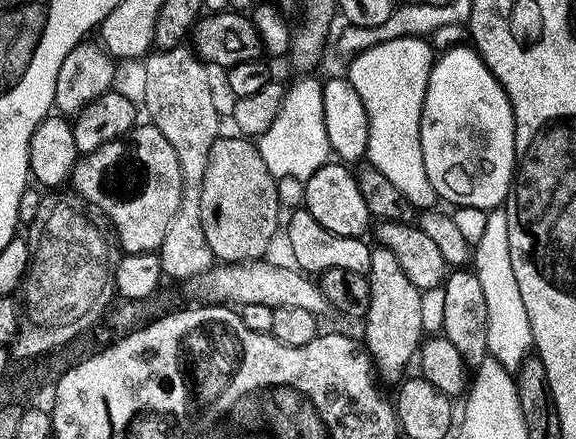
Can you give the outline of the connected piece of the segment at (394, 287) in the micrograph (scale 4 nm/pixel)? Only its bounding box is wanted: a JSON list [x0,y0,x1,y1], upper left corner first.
[365,249,425,384]

